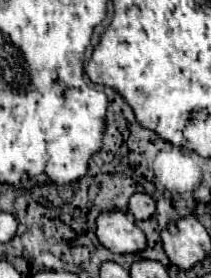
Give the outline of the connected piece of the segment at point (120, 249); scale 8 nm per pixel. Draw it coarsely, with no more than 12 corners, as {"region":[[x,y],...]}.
{"region":[[121,210],[101,212],[95,234],[117,254],[145,248],[145,234]]}

